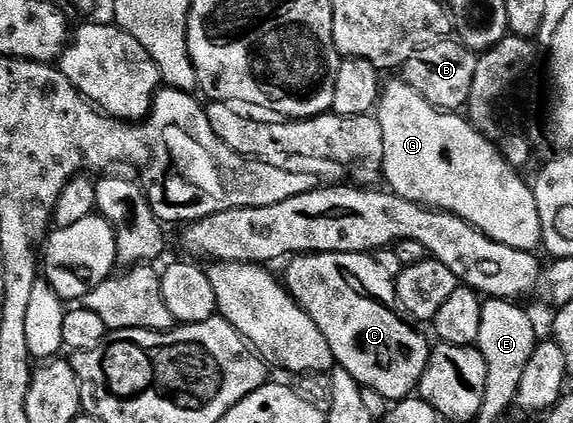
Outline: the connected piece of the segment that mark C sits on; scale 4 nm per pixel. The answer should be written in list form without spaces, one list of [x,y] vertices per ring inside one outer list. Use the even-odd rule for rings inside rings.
[[[365,252],[298,254],[287,264],[290,265],[284,275],[284,287],[290,297],[310,315],[312,322],[316,322],[318,328],[326,328],[326,332],[330,332],[327,340],[334,340],[335,361],[350,371],[360,385],[367,389],[370,387],[376,395],[383,396],[389,402],[407,399],[417,389],[428,366],[432,344],[414,329],[417,327],[409,319],[395,311],[398,299],[391,269]]]

